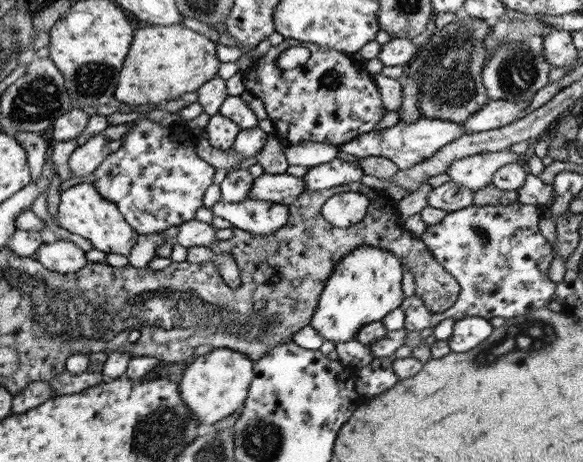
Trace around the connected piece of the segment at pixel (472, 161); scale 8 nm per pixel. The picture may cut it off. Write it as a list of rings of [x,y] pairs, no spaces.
[[[508,150],[481,153],[457,159],[447,168],[450,179],[473,192],[492,184],[497,169],[510,162],[516,162],[520,156]]]

